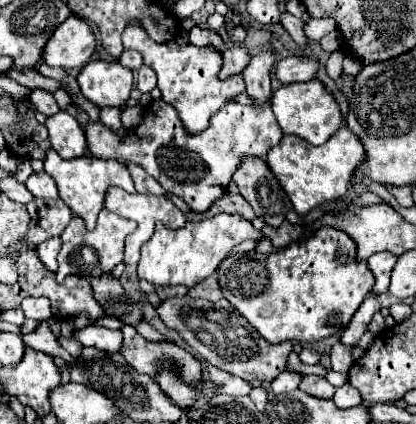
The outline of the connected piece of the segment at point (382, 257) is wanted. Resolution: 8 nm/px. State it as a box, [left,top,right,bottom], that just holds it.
[367,251,397,295]

